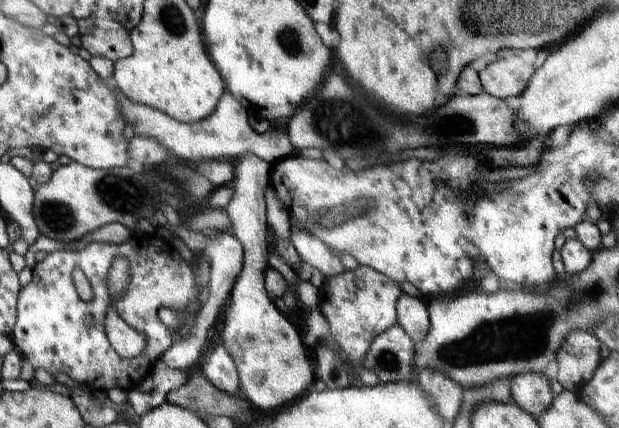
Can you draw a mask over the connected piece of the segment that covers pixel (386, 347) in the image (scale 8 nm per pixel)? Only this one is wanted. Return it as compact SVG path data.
M395 325L373 339L362 364L377 375L380 384L408 381L415 376L413 355L415 346L409 335Z

